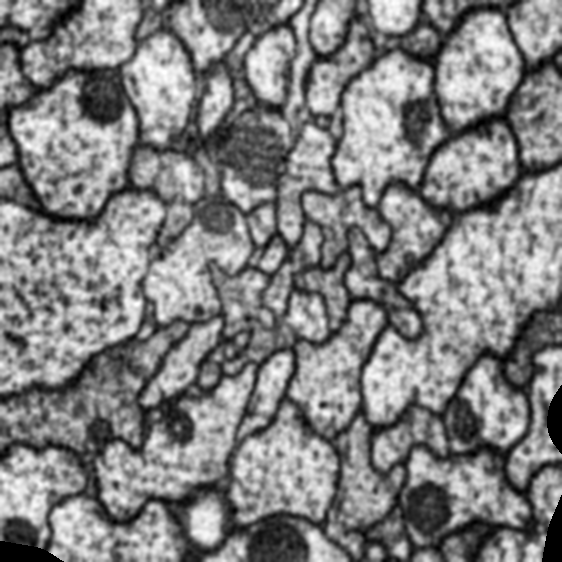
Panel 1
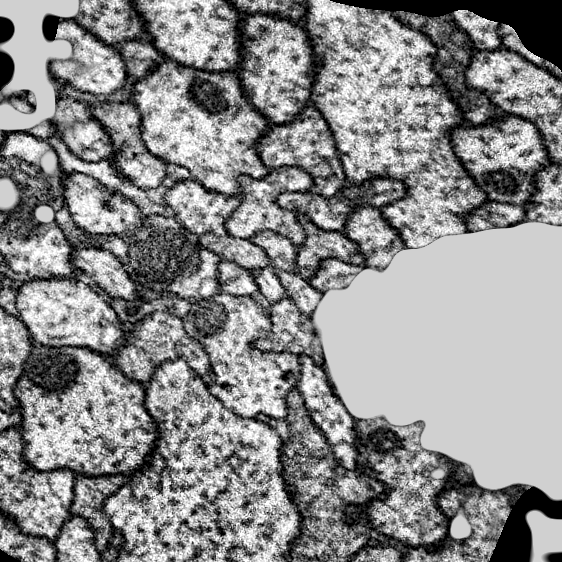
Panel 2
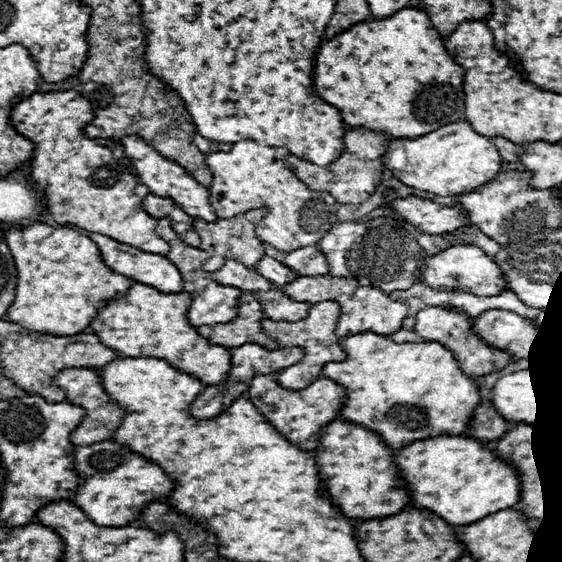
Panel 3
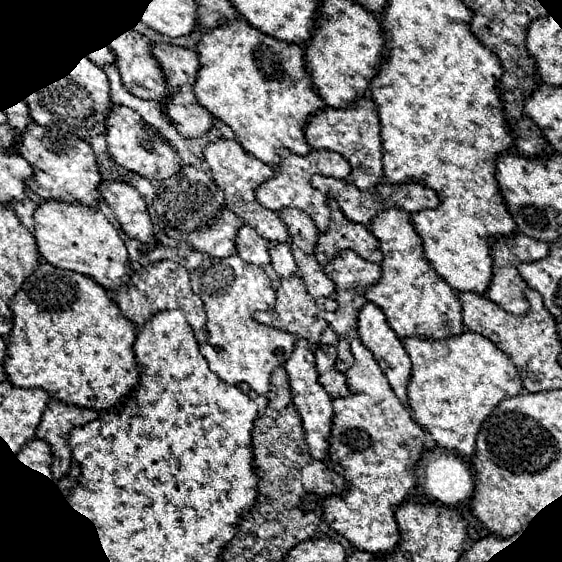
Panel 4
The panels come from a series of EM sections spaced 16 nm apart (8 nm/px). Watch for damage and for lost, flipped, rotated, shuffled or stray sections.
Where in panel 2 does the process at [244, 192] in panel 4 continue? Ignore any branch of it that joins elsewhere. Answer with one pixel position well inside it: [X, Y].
[202, 211]

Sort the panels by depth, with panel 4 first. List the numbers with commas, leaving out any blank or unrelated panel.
4, 2, 3, 1

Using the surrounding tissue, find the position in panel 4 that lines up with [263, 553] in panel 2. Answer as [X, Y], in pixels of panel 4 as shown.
[212, 519]

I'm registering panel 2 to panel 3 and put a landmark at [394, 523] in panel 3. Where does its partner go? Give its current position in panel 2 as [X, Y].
[263, 5]

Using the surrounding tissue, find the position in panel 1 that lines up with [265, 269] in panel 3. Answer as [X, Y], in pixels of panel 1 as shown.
[270, 266]

